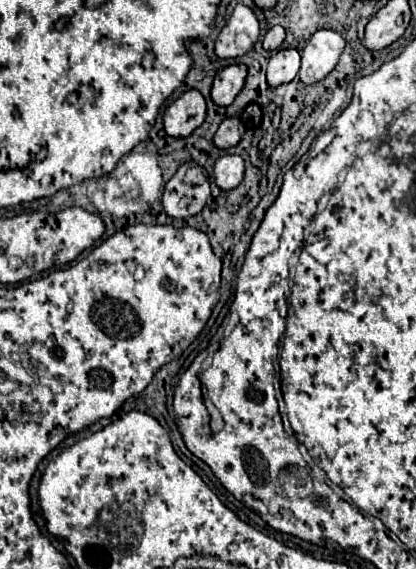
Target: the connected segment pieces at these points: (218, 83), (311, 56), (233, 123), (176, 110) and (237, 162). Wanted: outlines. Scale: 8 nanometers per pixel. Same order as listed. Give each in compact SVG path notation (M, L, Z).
M234 64L216 74L212 84L212 100L216 106L230 106L246 80L246 64Z
M334 30L314 32L302 52L302 68L298 72L298 78L304 84L314 84L328 76L338 64L344 44L344 38Z
M226 118L226 120L220 124L218 132L214 134L214 144L216 144L218 148L222 148L222 150L234 148L234 146L240 142L242 134L244 134L244 124L242 124L238 118Z
M198 90L184 92L164 112L164 130L168 136L190 136L206 116L206 102Z
M224 154L214 162L214 182L222 190L234 190L244 178L244 160L238 154Z

